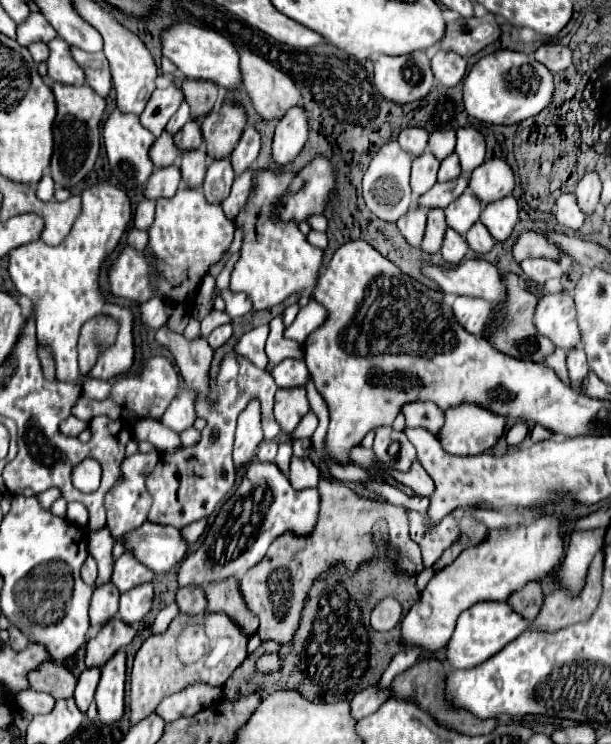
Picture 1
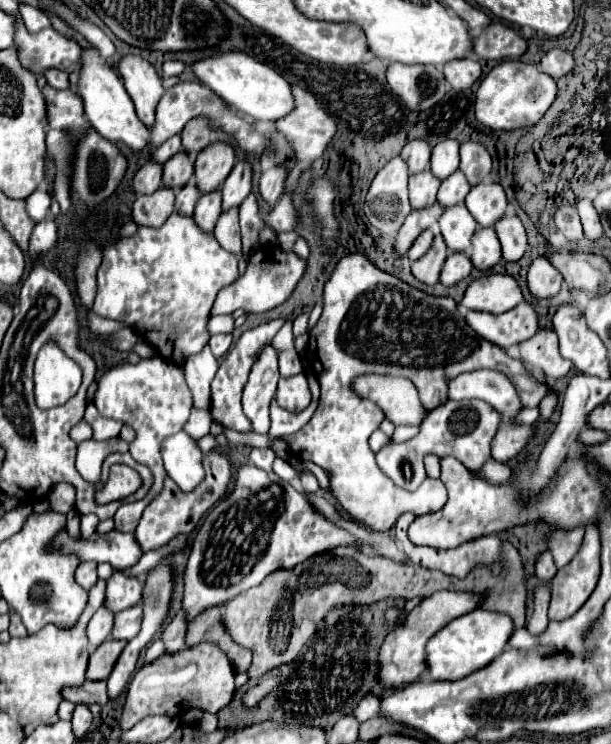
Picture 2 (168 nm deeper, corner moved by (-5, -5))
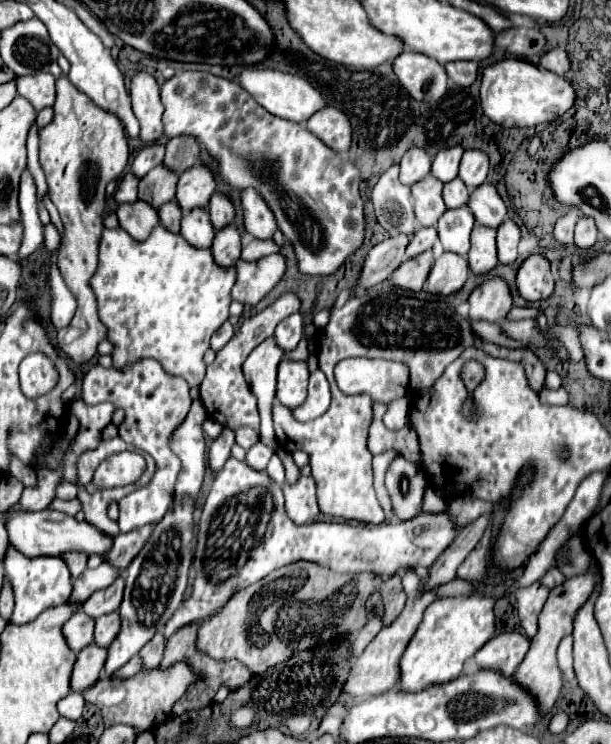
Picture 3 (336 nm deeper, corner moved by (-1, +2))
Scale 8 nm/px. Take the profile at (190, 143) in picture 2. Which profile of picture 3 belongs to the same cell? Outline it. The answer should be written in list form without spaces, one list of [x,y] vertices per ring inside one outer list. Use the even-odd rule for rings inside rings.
[[[173,137],[165,143],[165,149],[167,153],[165,153],[163,165],[177,175],[181,175],[183,171],[199,163],[201,147],[193,137]]]

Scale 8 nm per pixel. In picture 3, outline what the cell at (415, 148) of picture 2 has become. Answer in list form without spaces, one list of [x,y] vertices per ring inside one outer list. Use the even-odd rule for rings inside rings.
[[[411,147],[403,159],[401,159],[401,183],[413,185],[427,177],[431,171],[431,157],[425,153],[425,149]]]

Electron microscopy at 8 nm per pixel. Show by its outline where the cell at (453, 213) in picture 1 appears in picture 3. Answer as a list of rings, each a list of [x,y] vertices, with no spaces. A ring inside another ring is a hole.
[[[467,207],[449,209],[439,219],[439,241],[445,251],[467,255],[469,253],[469,235],[475,225],[475,219]]]

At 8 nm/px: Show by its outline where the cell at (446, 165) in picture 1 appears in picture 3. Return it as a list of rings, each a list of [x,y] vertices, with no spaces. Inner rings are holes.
[[[459,177],[453,179],[453,181],[449,181],[449,183],[445,183],[443,199],[445,199],[447,209],[455,209],[455,207],[463,207],[463,205],[467,205],[467,201],[469,201],[467,185],[461,183]]]

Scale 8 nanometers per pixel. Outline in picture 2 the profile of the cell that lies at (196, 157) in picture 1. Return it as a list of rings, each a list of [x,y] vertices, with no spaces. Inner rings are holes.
[[[187,182],[187,184],[177,192],[175,208],[177,208],[181,214],[193,214],[199,196],[201,196],[201,192],[197,190],[197,186],[193,186],[193,182]]]

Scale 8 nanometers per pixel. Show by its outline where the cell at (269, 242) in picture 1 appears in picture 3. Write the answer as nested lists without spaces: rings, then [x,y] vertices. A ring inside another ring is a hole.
[[[275,253],[253,263],[237,261],[235,271],[237,271],[237,281],[233,285],[231,297],[243,305],[245,303],[257,305],[283,277],[285,259],[279,253]]]

